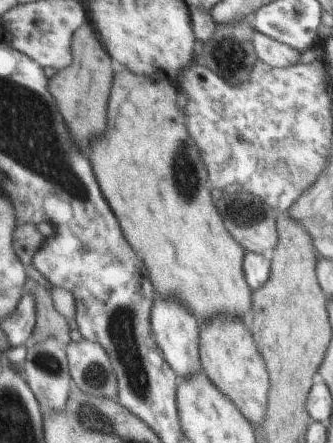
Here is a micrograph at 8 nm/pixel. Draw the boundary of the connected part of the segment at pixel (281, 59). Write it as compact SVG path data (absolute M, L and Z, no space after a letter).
M255 29L253 37L255 50L260 60L268 65L283 68L299 63L301 51L271 38Z

